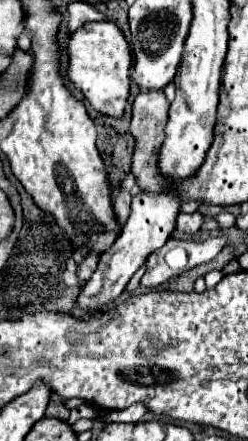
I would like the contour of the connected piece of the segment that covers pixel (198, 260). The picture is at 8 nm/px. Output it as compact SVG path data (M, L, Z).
M168 238L168 242L150 254L146 262L146 272L140 280L142 288L158 288L160 284L188 272L190 268L212 260L226 244L226 238L210 238L206 242L182 242Z

